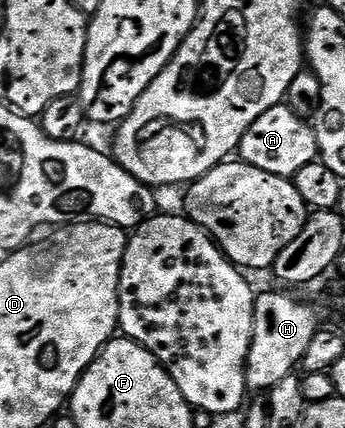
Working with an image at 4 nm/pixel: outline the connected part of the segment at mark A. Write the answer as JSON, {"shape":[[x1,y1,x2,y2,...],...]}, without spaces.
{"shape":[[285,103,264,111,264,115,244,131,236,153,247,165,260,167,260,171,268,171,268,175,291,179,300,167,308,167,308,163,319,160,313,124,307,118,297,117]]}

